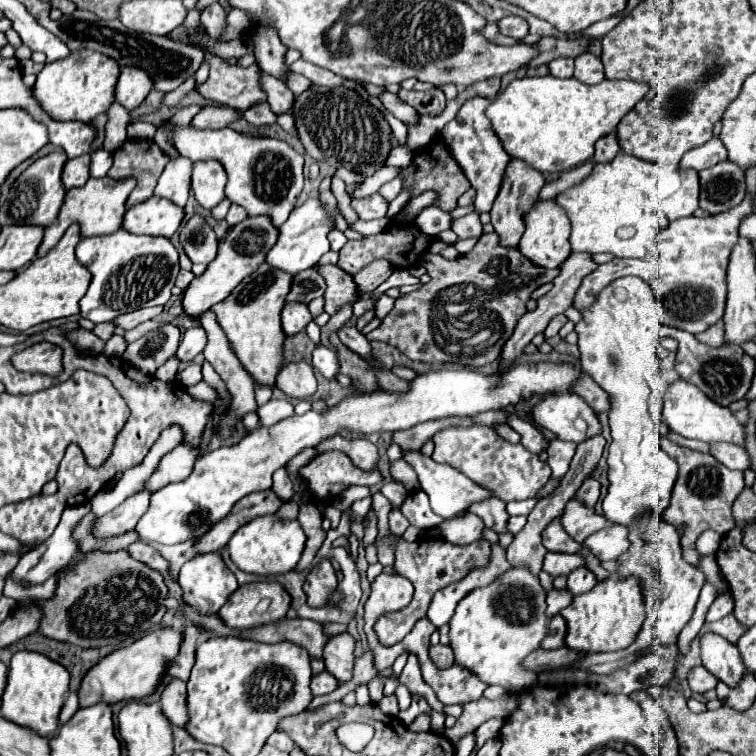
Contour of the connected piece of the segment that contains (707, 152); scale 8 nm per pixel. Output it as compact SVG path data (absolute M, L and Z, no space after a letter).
M714 136L710 142L706 142L704 146L700 148L694 148L690 150L688 154L684 154L684 158L680 160L680 170L704 170L704 168L710 168L710 166L716 166L718 162L726 160L726 150L724 150L724 144L720 142L718 136Z

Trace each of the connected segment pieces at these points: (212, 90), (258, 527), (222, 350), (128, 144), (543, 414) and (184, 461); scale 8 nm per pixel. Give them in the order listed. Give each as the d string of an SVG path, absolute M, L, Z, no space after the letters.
M208 52L206 60L210 62L210 80L198 86L200 96L206 100L230 106L238 112L244 112L266 100L266 94L260 88L260 68L256 64L252 66L254 70L240 68Z
M272 514L272 516L254 518L248 524L240 526L228 542L228 552L232 562L244 572L258 576L276 576L296 568L304 550L304 542L306 542L306 534L298 524L298 520L282 520Z
M206 310L202 316L200 316L200 324L202 328L208 332L208 344L204 348L204 358L214 366L214 370L218 372L218 376L222 378L222 382L226 384L228 392L232 394L232 406L230 406L230 412L222 418L222 426L220 426L220 434L226 438L232 434L234 430L234 424L242 420L242 414L246 412L256 412L256 400L254 400L254 380L252 376L244 370L244 366L240 364L238 356L234 354L234 350L230 348L230 342L224 334L224 330L220 328L220 324L216 322L216 314L212 310Z
M126 140L124 146L114 152L114 164L108 176L134 176L138 180L126 206L134 206L136 202L144 202L152 196L168 160L170 156L164 150L160 150L158 144L152 140Z
M578 394L544 398L544 402L532 406L532 414L560 440L578 444L602 432L602 422L598 414Z
M176 446L168 454L164 454L152 472L152 476L144 482L142 490L156 492L164 488L166 484L172 484L176 480L184 480L192 472L192 462L196 462L198 448L188 450L188 446Z

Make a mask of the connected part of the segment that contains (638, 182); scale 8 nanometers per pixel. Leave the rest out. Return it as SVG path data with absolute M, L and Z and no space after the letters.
M620 152L612 162L606 164L596 164L590 176L564 190L562 194L556 196L556 202L564 208L568 220L570 220L570 246L572 252L586 252L586 254L598 254L598 252L610 252L616 258L644 258L646 256L646 244L658 234L658 230L664 228L666 218L662 208L666 208L668 198L674 194L670 192L670 176L676 173L678 168L668 168L668 166L658 166L654 162L646 162L636 156L628 156Z

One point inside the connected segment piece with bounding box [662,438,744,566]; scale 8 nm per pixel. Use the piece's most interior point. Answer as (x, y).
(705, 489)

